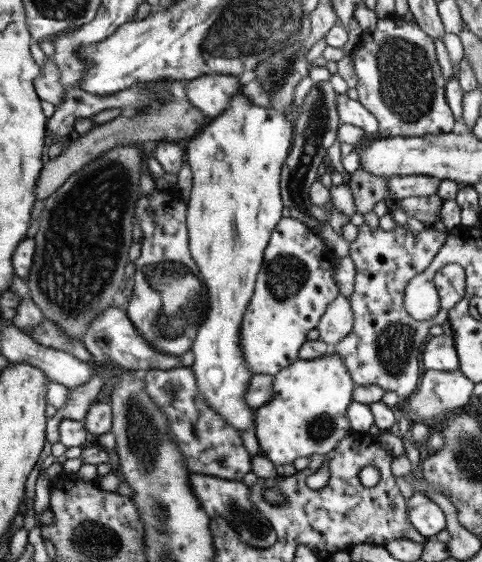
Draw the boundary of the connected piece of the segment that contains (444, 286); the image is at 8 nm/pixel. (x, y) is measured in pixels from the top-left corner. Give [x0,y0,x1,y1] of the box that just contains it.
[333,224,466,401]

